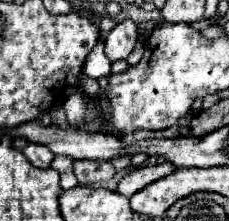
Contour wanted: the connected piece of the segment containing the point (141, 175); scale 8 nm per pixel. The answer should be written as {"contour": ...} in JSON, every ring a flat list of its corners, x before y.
{"contour":[[163,162,163,164,153,164,153,166,139,166,133,172,129,172,127,176,121,178,121,182,117,184,117,192,123,196,131,196,137,190,145,188,147,184,167,176,169,172,173,172,175,166,171,162]]}

